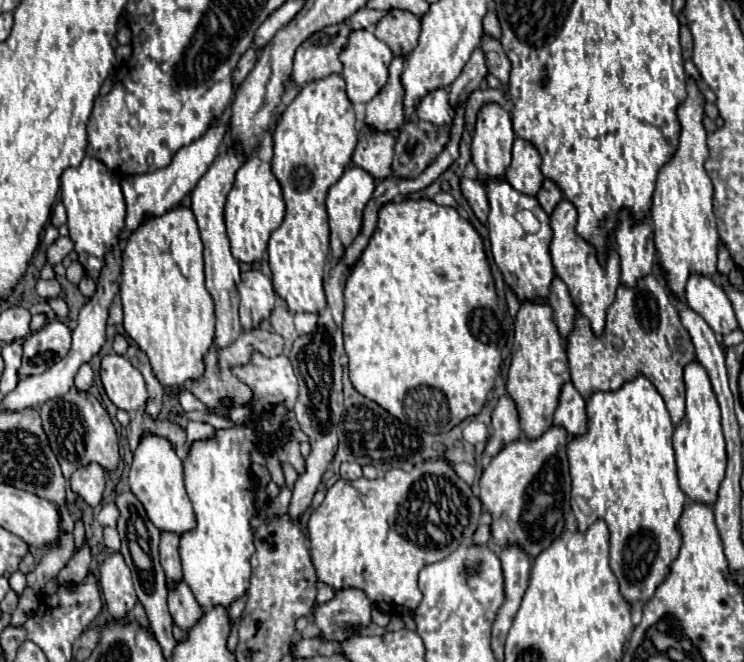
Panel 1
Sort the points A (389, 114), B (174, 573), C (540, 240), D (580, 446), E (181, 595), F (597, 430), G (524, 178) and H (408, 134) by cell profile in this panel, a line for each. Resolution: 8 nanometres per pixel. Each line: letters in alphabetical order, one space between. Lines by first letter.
A
B
C
D F
E
G
H

